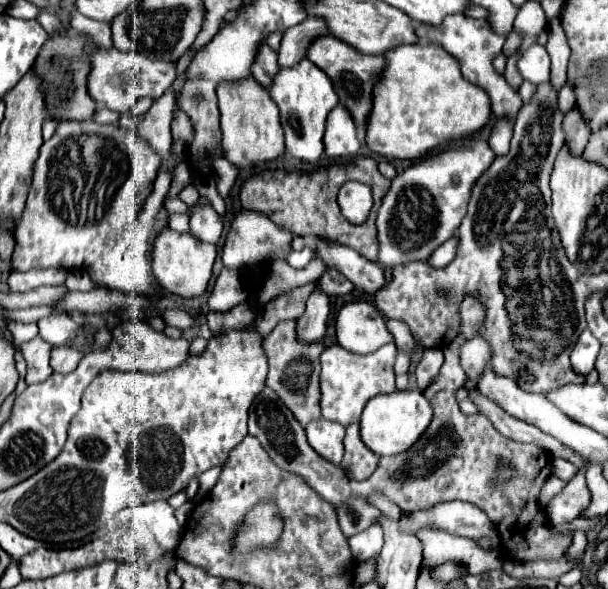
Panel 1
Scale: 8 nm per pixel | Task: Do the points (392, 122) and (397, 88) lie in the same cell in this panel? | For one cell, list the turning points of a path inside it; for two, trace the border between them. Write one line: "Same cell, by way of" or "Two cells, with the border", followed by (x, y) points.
Same cell, by way of (397, 105)

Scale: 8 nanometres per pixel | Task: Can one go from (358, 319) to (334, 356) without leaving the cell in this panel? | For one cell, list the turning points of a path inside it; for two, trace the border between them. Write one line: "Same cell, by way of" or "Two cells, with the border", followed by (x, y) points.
Two cells, with the border (339, 344), (347, 351), (363, 355), (374, 353), (381, 349), (381, 347), (388, 346), (388, 344), (394, 344)

